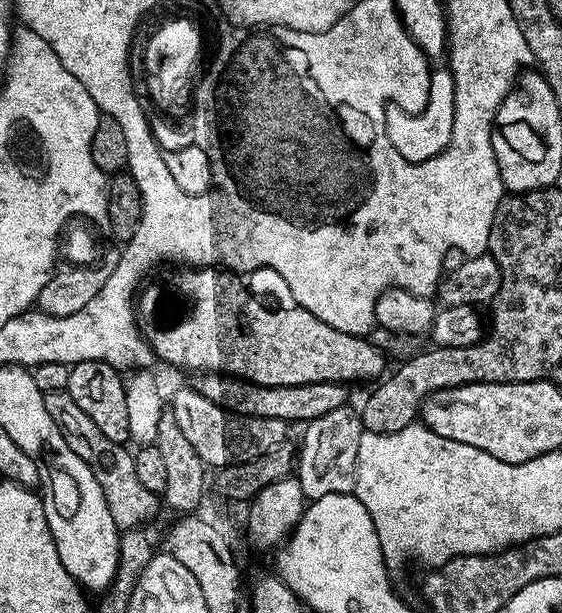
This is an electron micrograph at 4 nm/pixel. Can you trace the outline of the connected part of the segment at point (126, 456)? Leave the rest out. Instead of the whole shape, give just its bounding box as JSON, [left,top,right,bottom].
[45,391,159,529]

